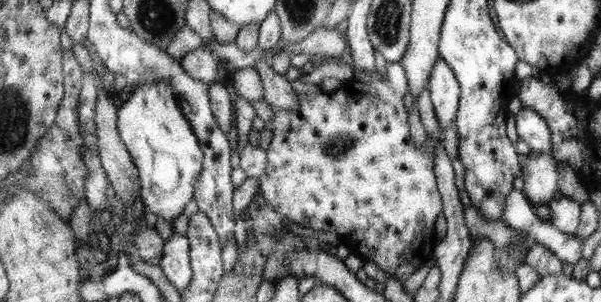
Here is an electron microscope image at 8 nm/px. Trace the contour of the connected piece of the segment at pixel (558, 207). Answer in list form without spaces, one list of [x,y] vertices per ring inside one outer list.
[[[559,191],[546,206],[551,215],[547,222],[567,235],[575,235],[580,224],[581,205]]]

